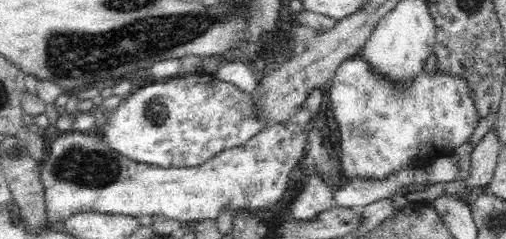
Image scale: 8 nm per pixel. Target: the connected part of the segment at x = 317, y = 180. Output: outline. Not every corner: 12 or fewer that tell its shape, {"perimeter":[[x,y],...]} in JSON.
{"perimeter":[[320,176],[306,177],[292,201],[292,217],[310,221],[332,208],[333,191]]}

